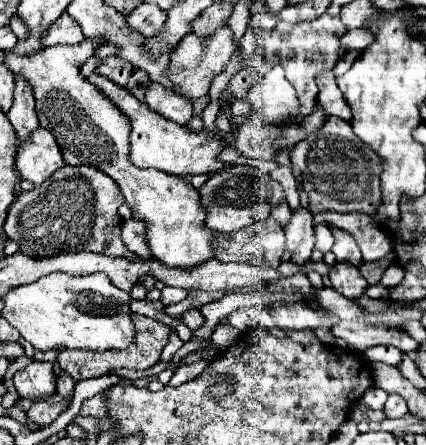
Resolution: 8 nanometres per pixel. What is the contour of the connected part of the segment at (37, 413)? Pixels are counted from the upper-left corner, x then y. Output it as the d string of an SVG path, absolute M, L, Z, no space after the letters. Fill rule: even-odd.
M55 394L53 400L47 400L47 402L35 402L29 410L27 410L27 418L29 422L35 422L39 428L45 428L49 426L63 410L65 410L65 400Z

